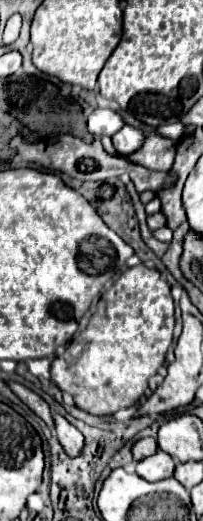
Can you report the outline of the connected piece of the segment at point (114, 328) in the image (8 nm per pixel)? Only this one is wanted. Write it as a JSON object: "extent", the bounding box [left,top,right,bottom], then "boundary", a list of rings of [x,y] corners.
{"extent":[52,262,175,416],"boundary":[[[140,262],[124,270],[100,298],[86,330],[66,350],[70,360],[62,360],[62,354],[54,358],[52,380],[62,392],[72,394],[76,406],[88,414],[108,416],[130,408],[146,394],[148,380],[162,368],[174,328],[175,305],[168,282],[156,268]]]}

